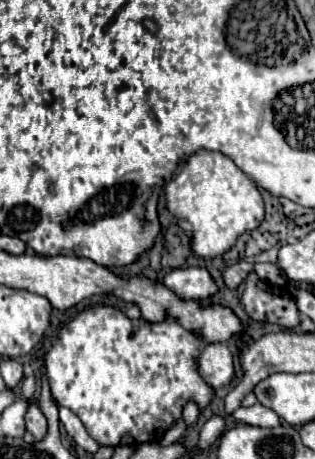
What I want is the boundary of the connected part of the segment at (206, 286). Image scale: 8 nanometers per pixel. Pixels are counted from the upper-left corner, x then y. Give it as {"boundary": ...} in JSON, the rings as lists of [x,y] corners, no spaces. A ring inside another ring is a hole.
{"boundary":[[[181,267],[163,277],[163,283],[173,289],[181,299],[205,299],[213,297],[219,287],[205,267]]]}

